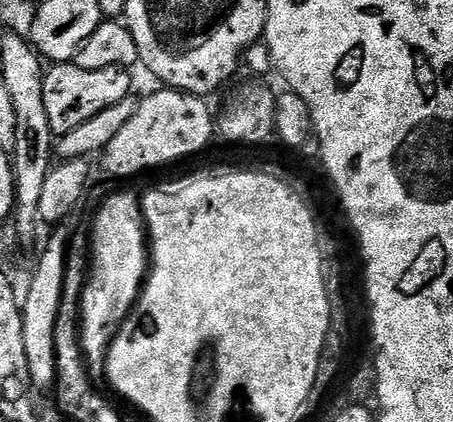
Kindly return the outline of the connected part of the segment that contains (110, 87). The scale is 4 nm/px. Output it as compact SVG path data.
M71 61L49 66L44 71L42 102L53 132L74 129L82 121L90 121L94 113L102 113L102 109L110 109L110 105L118 105L118 101L129 98L133 92L132 79L128 75L131 74L123 67L78 69L78 65Z

